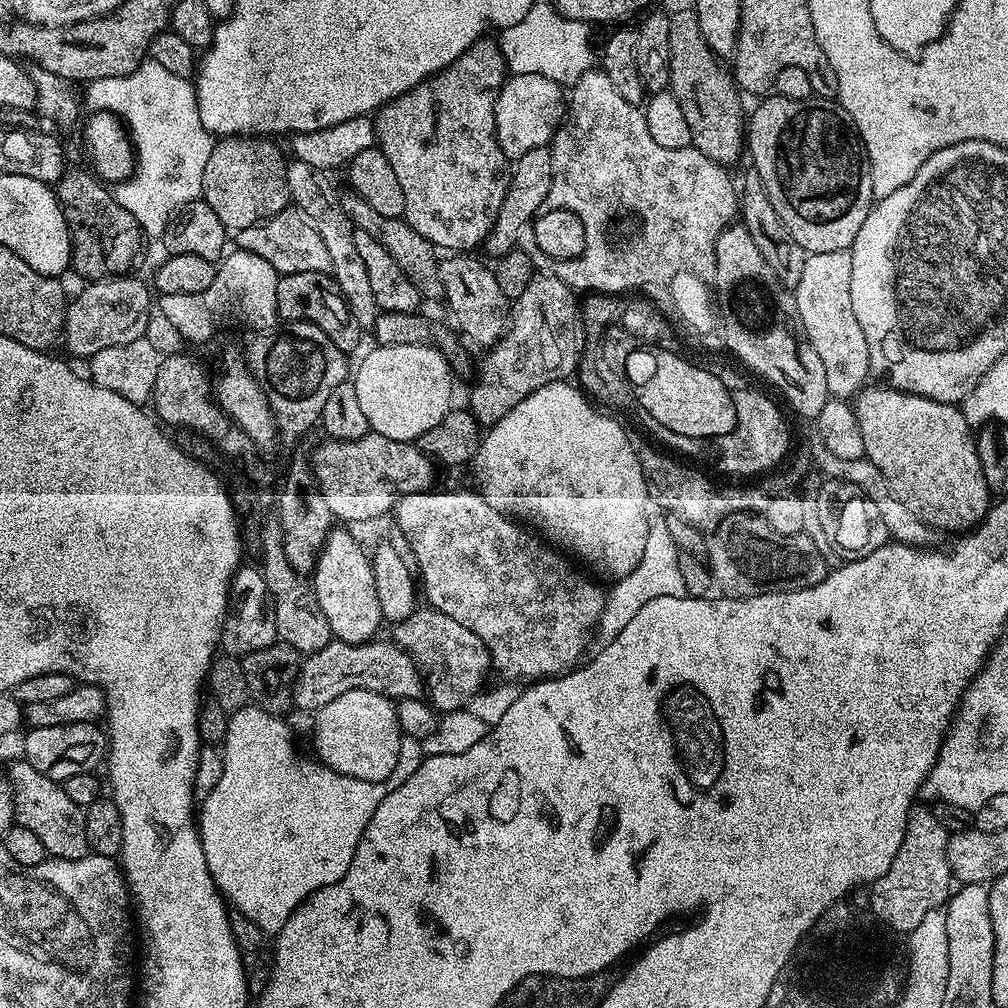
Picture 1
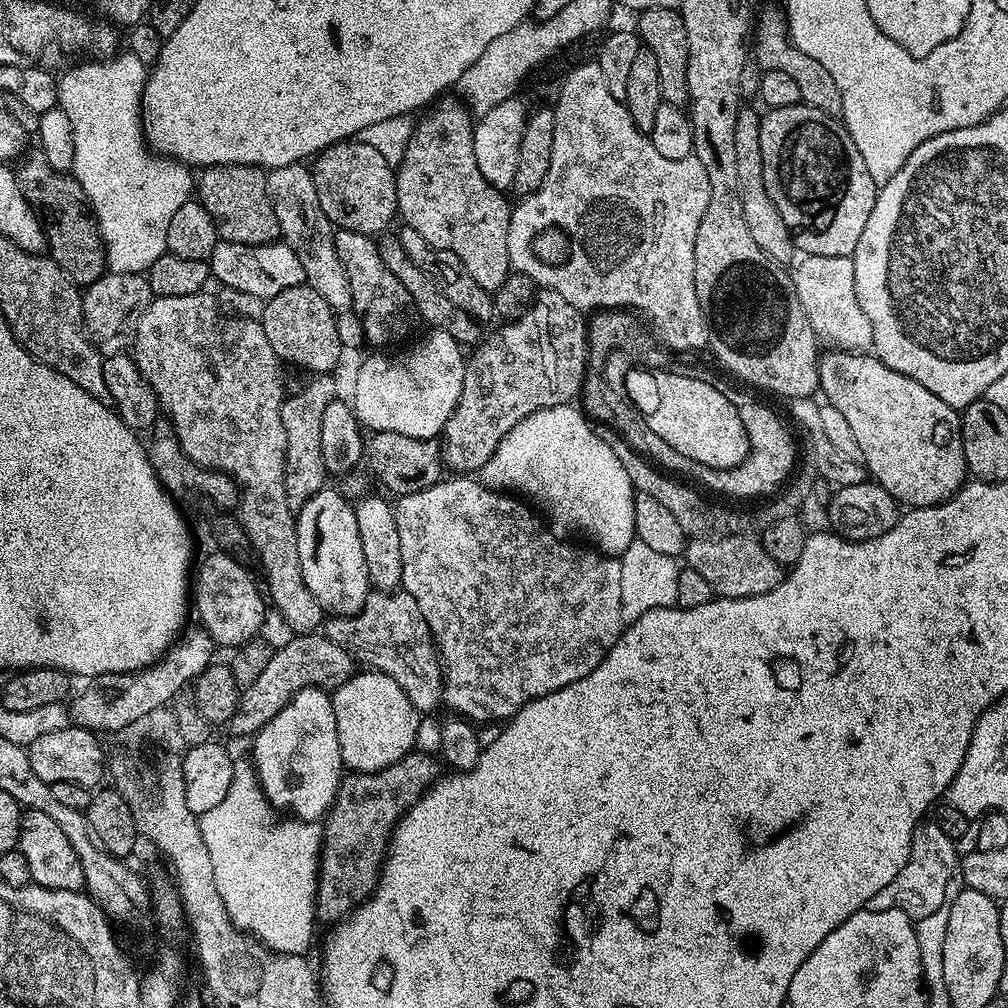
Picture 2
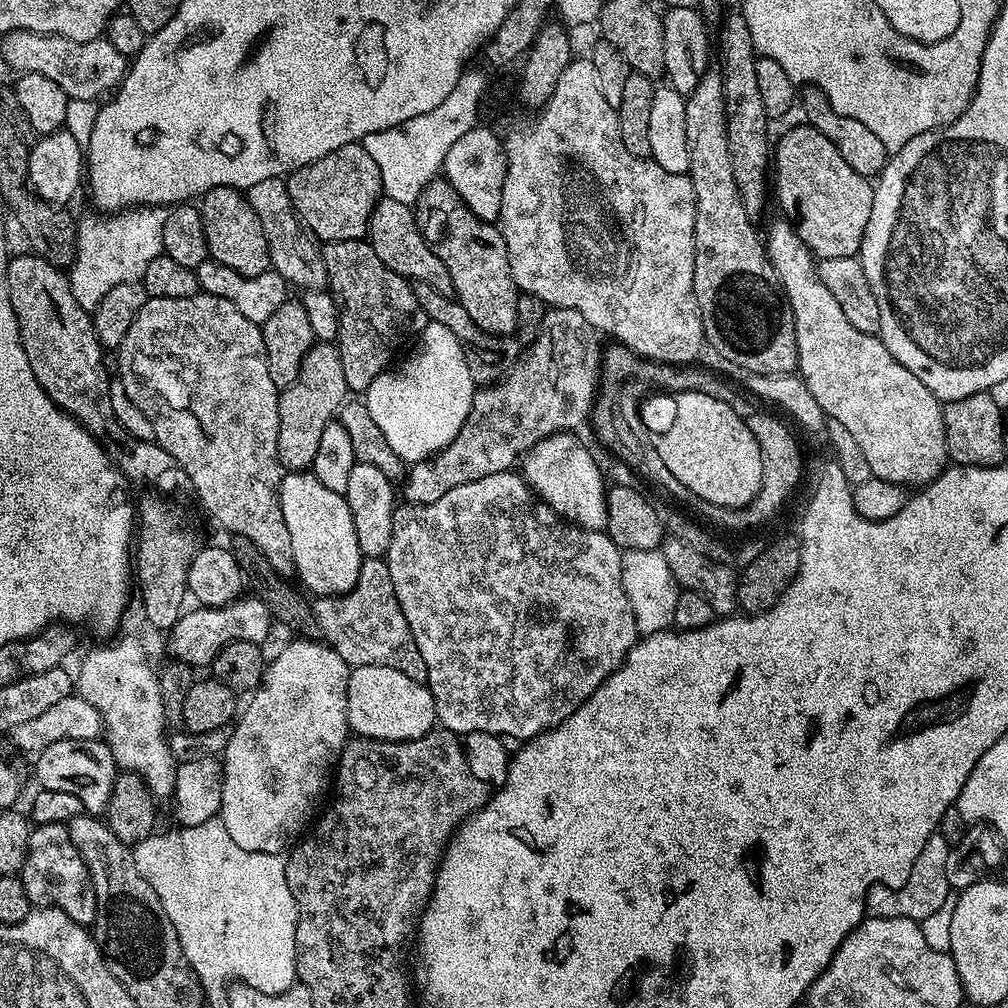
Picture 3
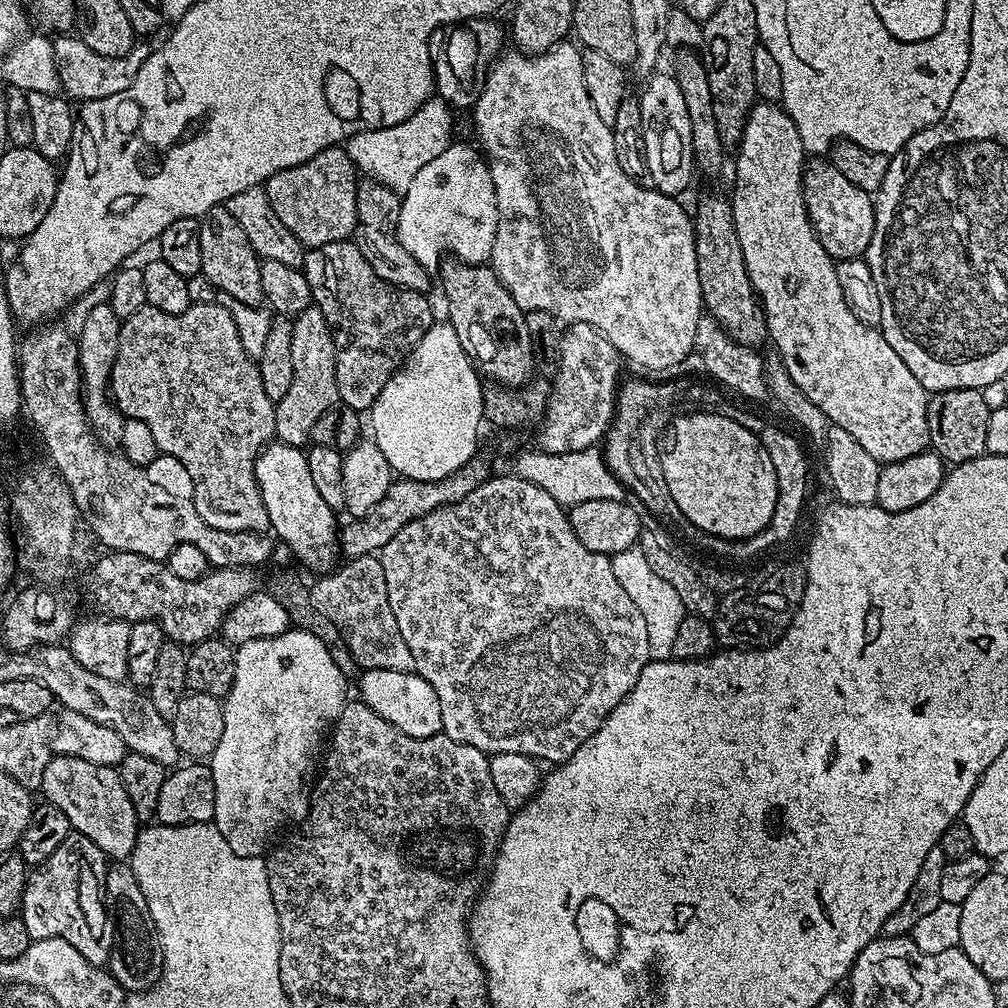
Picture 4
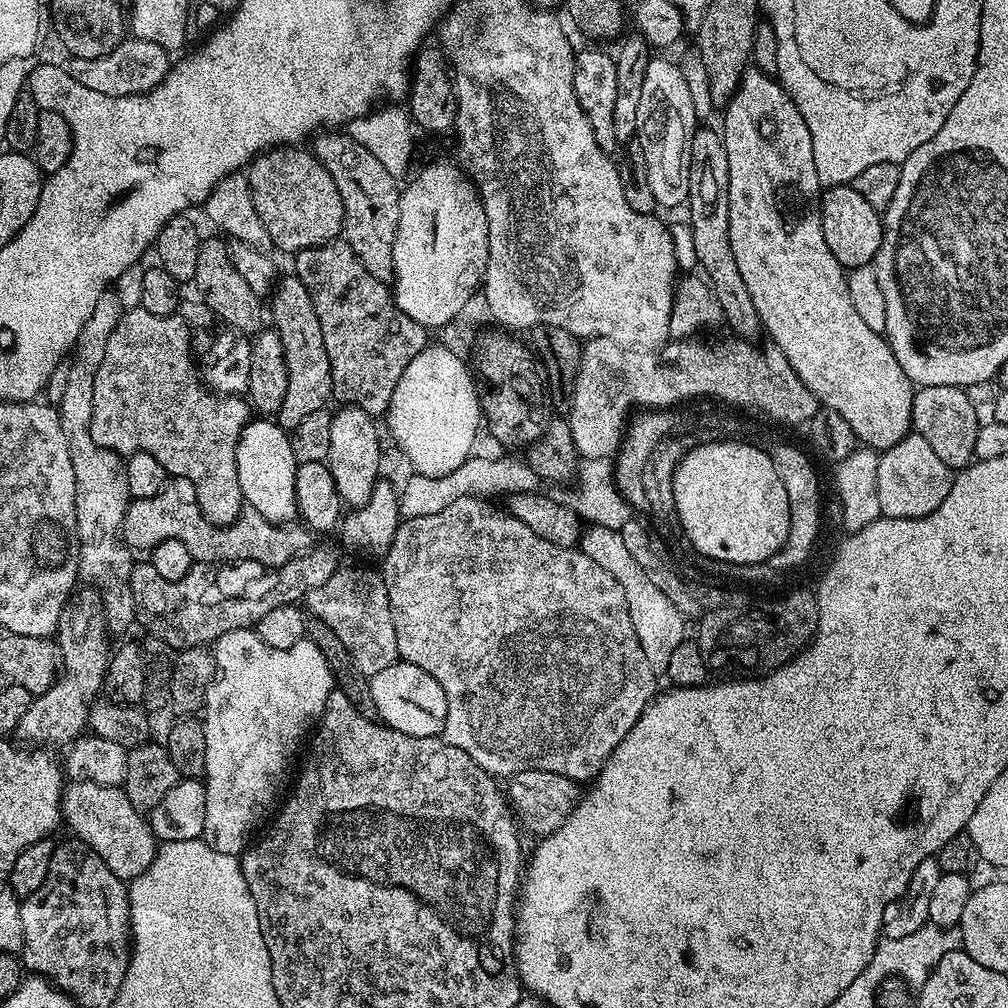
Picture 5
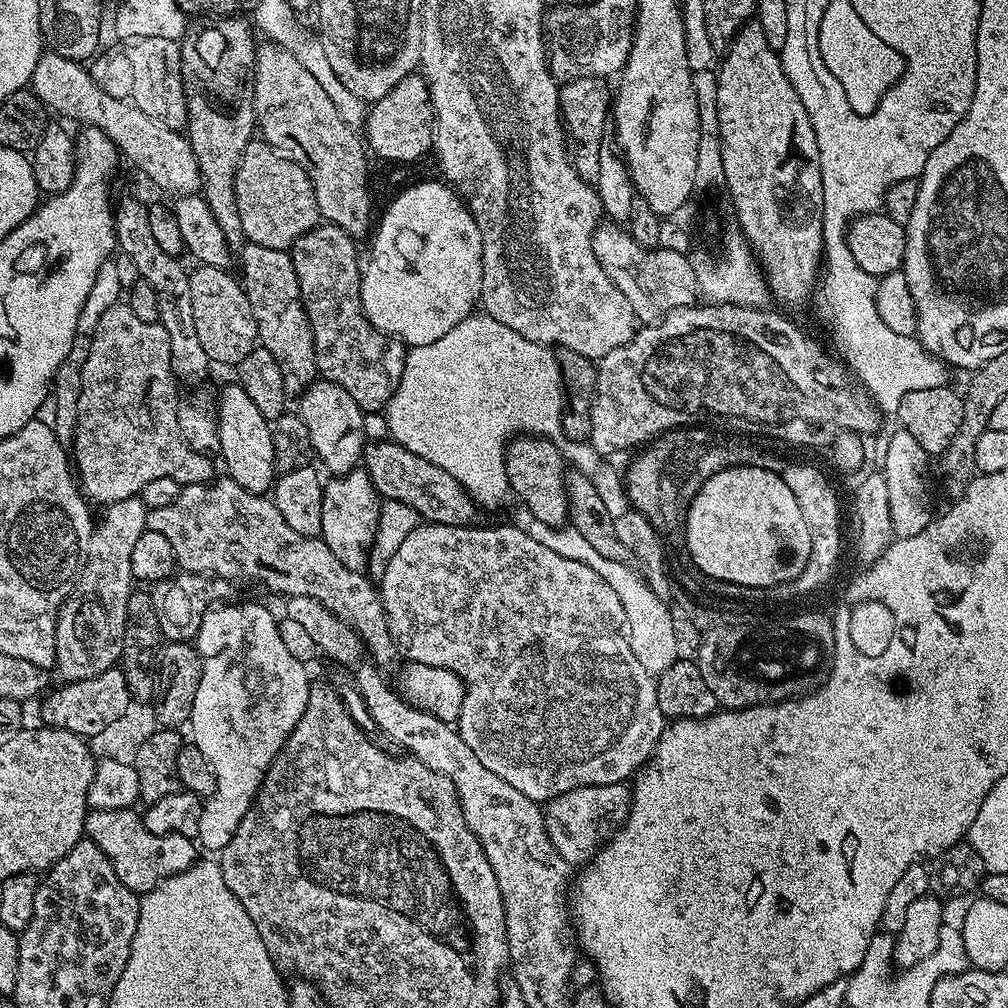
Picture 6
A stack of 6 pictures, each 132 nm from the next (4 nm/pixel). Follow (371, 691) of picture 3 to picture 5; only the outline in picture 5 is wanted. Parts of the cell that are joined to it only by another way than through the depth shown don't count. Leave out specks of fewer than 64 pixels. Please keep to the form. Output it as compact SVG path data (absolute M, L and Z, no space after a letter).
M397 662L370 678L376 715L388 727L411 736L440 736L446 722L446 694L426 670Z

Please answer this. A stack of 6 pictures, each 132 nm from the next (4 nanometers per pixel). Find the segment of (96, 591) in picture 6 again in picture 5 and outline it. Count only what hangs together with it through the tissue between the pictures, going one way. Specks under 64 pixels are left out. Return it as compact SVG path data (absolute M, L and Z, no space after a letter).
M91 586L73 591L56 625L54 643L58 649L59 672L55 682L41 696L35 697L20 719L18 736L32 746L52 746L48 744L71 745L89 727L88 714L97 703L104 686L104 676L108 673L110 633L104 622L102 598Z

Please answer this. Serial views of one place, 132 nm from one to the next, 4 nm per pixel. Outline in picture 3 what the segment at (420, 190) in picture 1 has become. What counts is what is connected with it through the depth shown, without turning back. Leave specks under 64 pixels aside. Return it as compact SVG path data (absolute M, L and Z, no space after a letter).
M443 178L429 181L414 205L420 236L442 258L452 275L455 299L470 314L472 321L491 336L506 336L516 331L516 298L518 289L512 271L506 242L495 223L480 220L464 205L460 195Z

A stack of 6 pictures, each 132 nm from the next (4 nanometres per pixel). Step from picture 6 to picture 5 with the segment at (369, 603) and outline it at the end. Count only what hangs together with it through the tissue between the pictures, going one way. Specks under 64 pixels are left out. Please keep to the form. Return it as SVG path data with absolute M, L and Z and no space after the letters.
M161 490L154 498L132 500L124 515L122 539L129 549L151 550L158 542L178 538L186 550L190 550L193 561L201 564L221 565L225 562L251 562L256 566L277 568L290 562L310 547L310 532L307 527L292 522L287 526L272 524L262 514L245 510L233 524L212 524L201 513L191 499L183 500L169 490Z

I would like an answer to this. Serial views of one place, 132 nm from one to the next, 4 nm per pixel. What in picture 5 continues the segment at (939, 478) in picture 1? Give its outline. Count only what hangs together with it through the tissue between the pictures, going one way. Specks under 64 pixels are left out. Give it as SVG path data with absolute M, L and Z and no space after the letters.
M755 70L745 71L740 80L740 89L730 98L728 107L723 109L724 128L722 135L726 154L729 156L729 244L733 250L734 261L737 262L738 271L746 282L746 290L750 290L750 298L758 312L758 318L763 325L763 331L772 335L771 343L786 354L790 366L794 366L794 374L802 378L806 390L816 395L817 401L825 409L837 411L838 414L850 425L850 430L861 445L873 450L883 450L902 442L902 438L913 431L912 427L912 394L914 385L908 375L898 366L898 358L894 358L892 348L881 333L870 330L866 322L862 322L859 314L854 314L854 306L850 306L850 290L846 269L830 254L830 246L826 246L826 238L822 234L822 214L820 213L820 198L822 185L818 178L818 170L814 166L814 142L810 142L810 130L806 130L806 122L788 96L788 91L779 79L768 76L764 72Z

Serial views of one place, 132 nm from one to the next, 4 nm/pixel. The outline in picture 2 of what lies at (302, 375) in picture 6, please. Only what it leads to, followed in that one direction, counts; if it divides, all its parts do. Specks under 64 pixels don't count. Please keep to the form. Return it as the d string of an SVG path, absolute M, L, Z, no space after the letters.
M320 374L309 382L305 388L289 395L282 410L282 426L286 429L286 498L294 510L301 508L314 494L318 494L325 487L330 473L322 462L322 410L330 406L330 402L337 399L336 384L327 375Z

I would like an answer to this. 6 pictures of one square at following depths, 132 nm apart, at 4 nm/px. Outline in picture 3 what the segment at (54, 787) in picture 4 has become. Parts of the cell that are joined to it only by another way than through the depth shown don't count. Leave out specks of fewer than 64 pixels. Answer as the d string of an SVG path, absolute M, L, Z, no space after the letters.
M103 739L54 742L54 746L46 746L46 750L42 750L35 760L37 785L41 789L63 790L65 794L74 794L74 798L82 802L85 813L107 813L118 765Z

